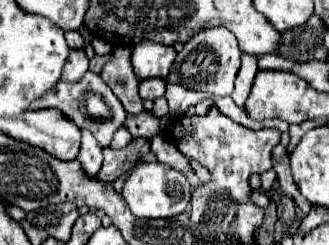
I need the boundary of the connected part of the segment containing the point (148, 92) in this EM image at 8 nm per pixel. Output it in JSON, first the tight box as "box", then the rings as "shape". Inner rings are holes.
{"box":[140,79,166,99],"shape":[[[146,79],[146,81],[140,81],[140,97],[142,99],[158,99],[164,95],[164,87],[166,87],[166,81],[164,79]]]}

